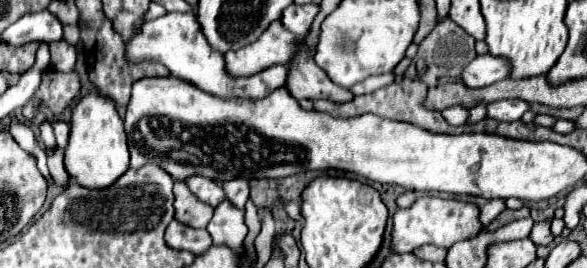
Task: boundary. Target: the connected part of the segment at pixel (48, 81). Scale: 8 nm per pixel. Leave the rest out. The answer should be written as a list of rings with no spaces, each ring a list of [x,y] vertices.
[[[53,68],[43,70],[39,90],[23,106],[25,122],[33,122],[35,120],[41,104],[49,106],[55,116],[61,116],[63,110],[67,106],[71,106],[79,98],[79,90],[81,90],[81,84],[79,84],[79,76],[75,72],[61,74],[61,72],[55,72]]]

